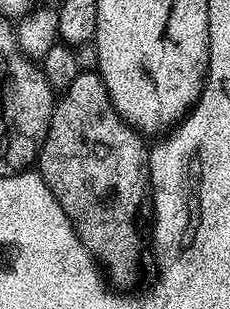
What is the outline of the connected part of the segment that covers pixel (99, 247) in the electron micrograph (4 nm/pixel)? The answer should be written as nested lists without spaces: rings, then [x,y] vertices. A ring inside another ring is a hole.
[[[83,70],[56,97],[49,129],[35,161],[36,171],[63,206],[67,218],[71,218],[89,252],[121,280],[127,279],[137,266],[137,211],[150,191],[149,148],[141,139],[142,133],[115,110],[103,78],[96,71]]]

